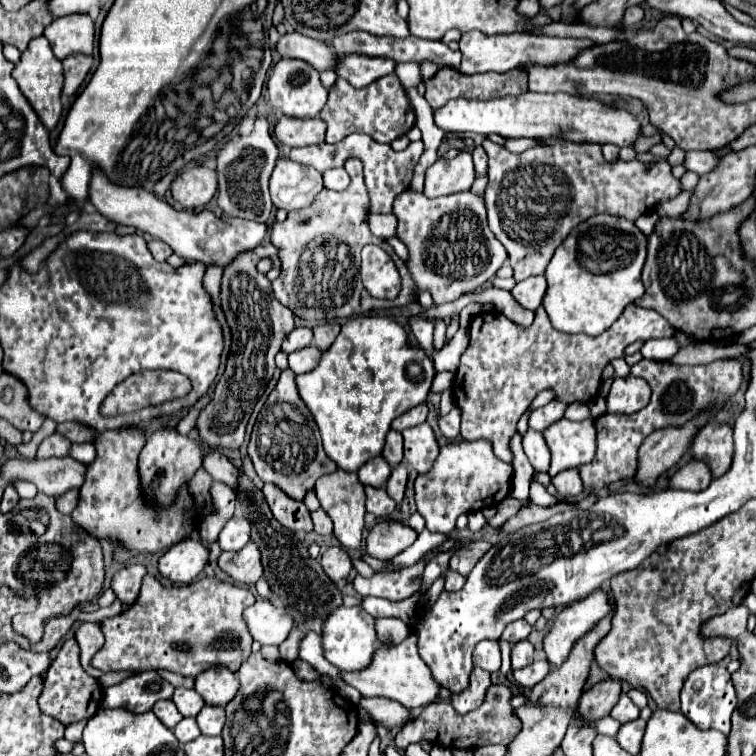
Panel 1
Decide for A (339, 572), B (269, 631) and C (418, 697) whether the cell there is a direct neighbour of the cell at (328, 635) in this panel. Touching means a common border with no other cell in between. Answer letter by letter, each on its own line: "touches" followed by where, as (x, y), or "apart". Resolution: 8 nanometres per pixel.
A: apart
B: apart
C: touches (364, 667)

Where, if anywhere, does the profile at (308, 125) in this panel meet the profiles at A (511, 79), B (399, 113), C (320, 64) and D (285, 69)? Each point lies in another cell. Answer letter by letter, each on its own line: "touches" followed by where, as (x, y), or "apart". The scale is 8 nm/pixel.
A: apart
B: touches (325, 128)
C: apart
D: touches (300, 117)

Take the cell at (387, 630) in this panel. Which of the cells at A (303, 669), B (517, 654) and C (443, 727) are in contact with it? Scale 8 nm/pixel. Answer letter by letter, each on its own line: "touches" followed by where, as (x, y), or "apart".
A: apart
B: apart
C: apart

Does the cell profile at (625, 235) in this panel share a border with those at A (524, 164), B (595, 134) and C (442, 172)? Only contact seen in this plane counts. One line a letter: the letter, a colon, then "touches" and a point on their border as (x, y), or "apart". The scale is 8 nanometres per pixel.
A: touches (568, 234)
B: apart
C: apart

